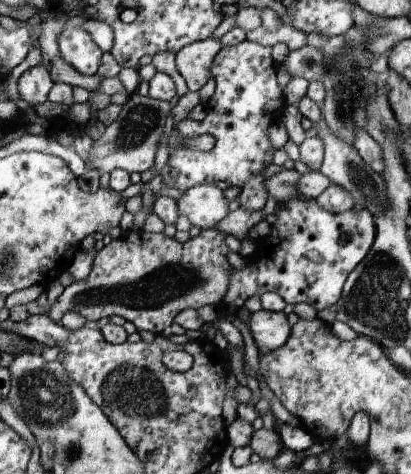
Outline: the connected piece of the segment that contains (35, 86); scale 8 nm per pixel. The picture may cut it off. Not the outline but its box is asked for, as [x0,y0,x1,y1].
[18,65,55,104]

